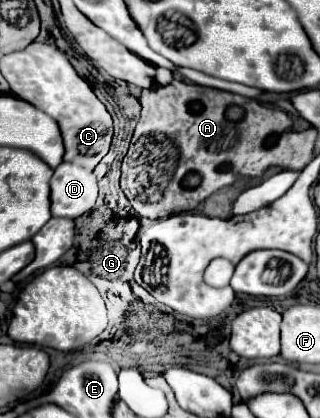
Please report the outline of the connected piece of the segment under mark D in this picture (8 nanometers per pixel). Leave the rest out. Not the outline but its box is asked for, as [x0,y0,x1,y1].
[51,163,97,219]

